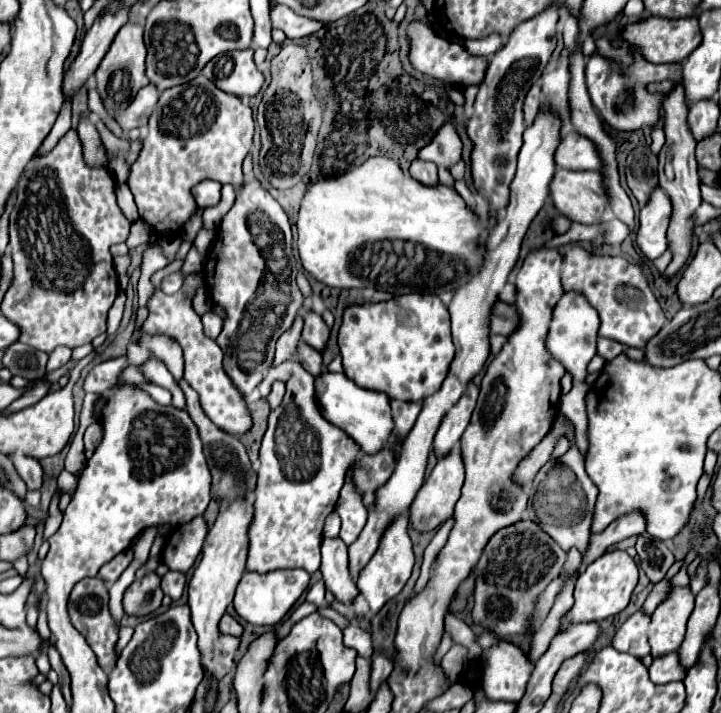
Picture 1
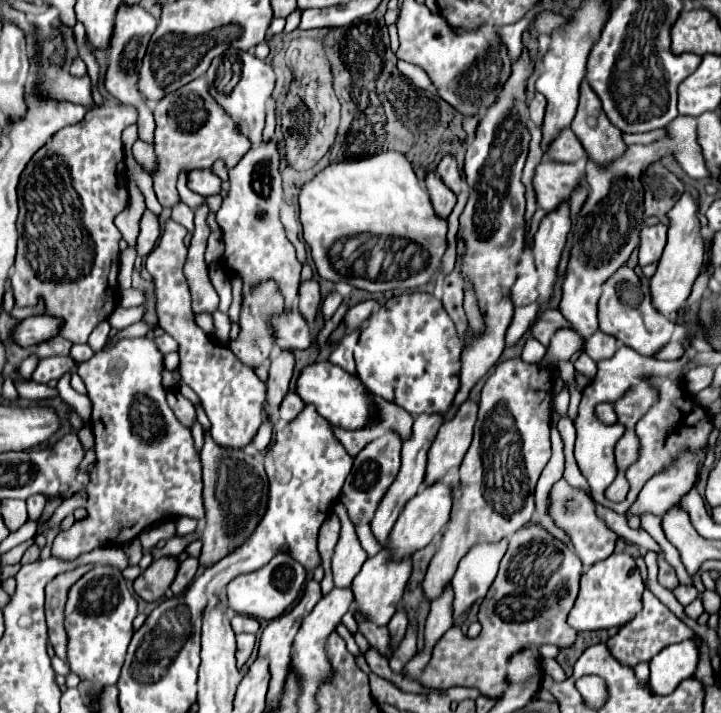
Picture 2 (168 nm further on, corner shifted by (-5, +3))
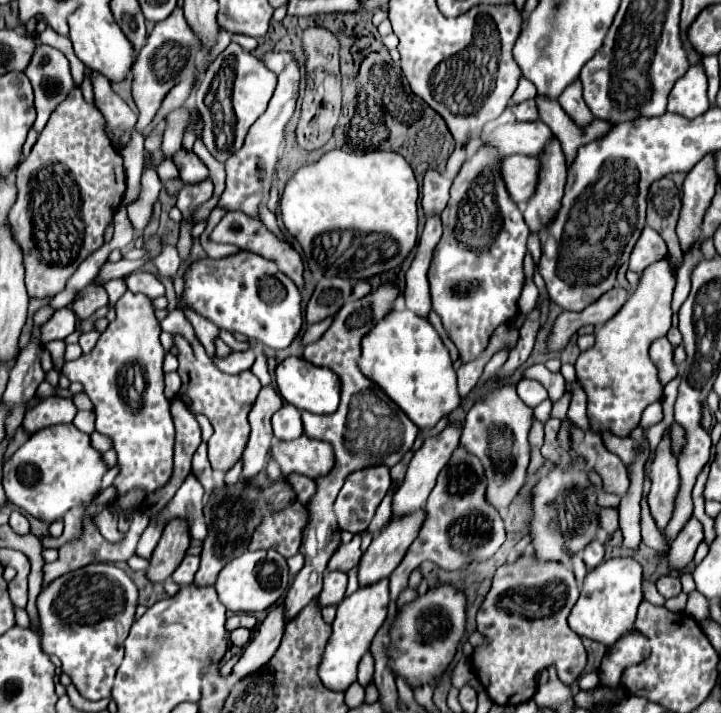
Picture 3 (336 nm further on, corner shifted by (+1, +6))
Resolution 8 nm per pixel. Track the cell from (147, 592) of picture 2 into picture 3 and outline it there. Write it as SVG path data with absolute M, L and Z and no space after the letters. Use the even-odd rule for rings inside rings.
M171 519L165 525L163 537L153 551L151 565L147 571L147 577L155 583L163 583L183 561L185 551L189 547L189 521L187 519Z

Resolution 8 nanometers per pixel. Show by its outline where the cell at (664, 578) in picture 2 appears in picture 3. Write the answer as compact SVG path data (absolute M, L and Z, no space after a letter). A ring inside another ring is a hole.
M663 575L663 577L659 577L657 579L657 591L665 599L677 597L681 593L681 581L679 581L679 577L675 577L675 575Z

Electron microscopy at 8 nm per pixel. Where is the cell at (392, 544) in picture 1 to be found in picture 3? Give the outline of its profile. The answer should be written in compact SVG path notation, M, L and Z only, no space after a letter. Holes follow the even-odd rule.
M383 579L371 587L359 587L351 597L343 599L337 607L337 617L333 621L331 637L321 655L317 675L325 687L331 691L345 691L357 679L357 663L369 651L375 633L381 629L387 617L389 605L389 579Z

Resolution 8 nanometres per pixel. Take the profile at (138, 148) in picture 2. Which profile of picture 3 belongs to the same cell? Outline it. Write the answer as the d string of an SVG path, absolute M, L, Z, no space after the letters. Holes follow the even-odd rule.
M151 157L149 159L149 163L147 163L147 167L157 167L157 173L159 173L159 179L161 181L169 181L169 179L175 179L179 177L179 173L177 173L177 167L173 165L173 161L171 159L163 159L161 163L155 163L155 159Z

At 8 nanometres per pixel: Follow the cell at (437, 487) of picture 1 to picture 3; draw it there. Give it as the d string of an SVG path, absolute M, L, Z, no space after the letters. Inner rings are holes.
M417 511L415 515L407 515L403 519L393 519L381 533L371 541L369 549L363 553L357 569L359 587L373 585L393 573L399 565L407 547L417 537L417 531L425 519L425 511Z

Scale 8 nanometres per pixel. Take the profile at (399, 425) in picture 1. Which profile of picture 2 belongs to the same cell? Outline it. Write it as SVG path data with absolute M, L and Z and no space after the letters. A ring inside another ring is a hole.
M389 430L389 434L383 434L381 438L373 440L369 446L365 446L357 454L353 470L347 476L347 482L345 482L343 492L341 492L341 502L347 506L351 522L359 522L359 520L369 522L371 516L375 514L375 508L377 508L379 500L383 498L383 494L387 492L387 488L391 486L391 482L395 480L395 476L399 472L401 446L403 446L401 436L395 430Z

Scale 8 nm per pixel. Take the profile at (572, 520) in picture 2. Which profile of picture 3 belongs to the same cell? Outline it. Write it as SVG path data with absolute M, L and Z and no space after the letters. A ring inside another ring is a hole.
M595 539L587 545L587 549L583 551L583 561L585 561L589 571L595 569L603 561L603 553L605 553L605 549L603 549L603 543L599 539Z

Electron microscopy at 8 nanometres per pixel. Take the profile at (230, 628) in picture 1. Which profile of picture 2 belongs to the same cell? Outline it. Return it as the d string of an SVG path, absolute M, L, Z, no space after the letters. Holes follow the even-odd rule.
M235 614L231 618L231 626L233 626L233 632L235 634L241 634L241 632L251 632L255 634L259 630L259 622L249 618L249 616L241 616L241 614Z

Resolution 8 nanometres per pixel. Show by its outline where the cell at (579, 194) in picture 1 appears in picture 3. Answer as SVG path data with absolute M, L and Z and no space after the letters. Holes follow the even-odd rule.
M507 155L503 157L503 181L507 183L507 193L511 195L511 201L521 205L527 203L527 199L535 193L537 185L537 171L539 171L539 161L529 155Z

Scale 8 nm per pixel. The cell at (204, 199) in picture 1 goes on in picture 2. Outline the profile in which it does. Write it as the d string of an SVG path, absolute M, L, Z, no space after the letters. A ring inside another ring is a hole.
M193 170L187 178L187 188L207 198L207 196L219 194L221 180L211 170Z

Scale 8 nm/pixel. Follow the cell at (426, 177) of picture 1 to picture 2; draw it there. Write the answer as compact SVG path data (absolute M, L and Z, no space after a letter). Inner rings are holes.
M429 170L425 174L425 186L427 186L427 192L431 196L431 202L433 202L433 208L437 210L437 214L441 218L447 218L455 206L455 194L441 182L441 178L437 176L437 172Z

